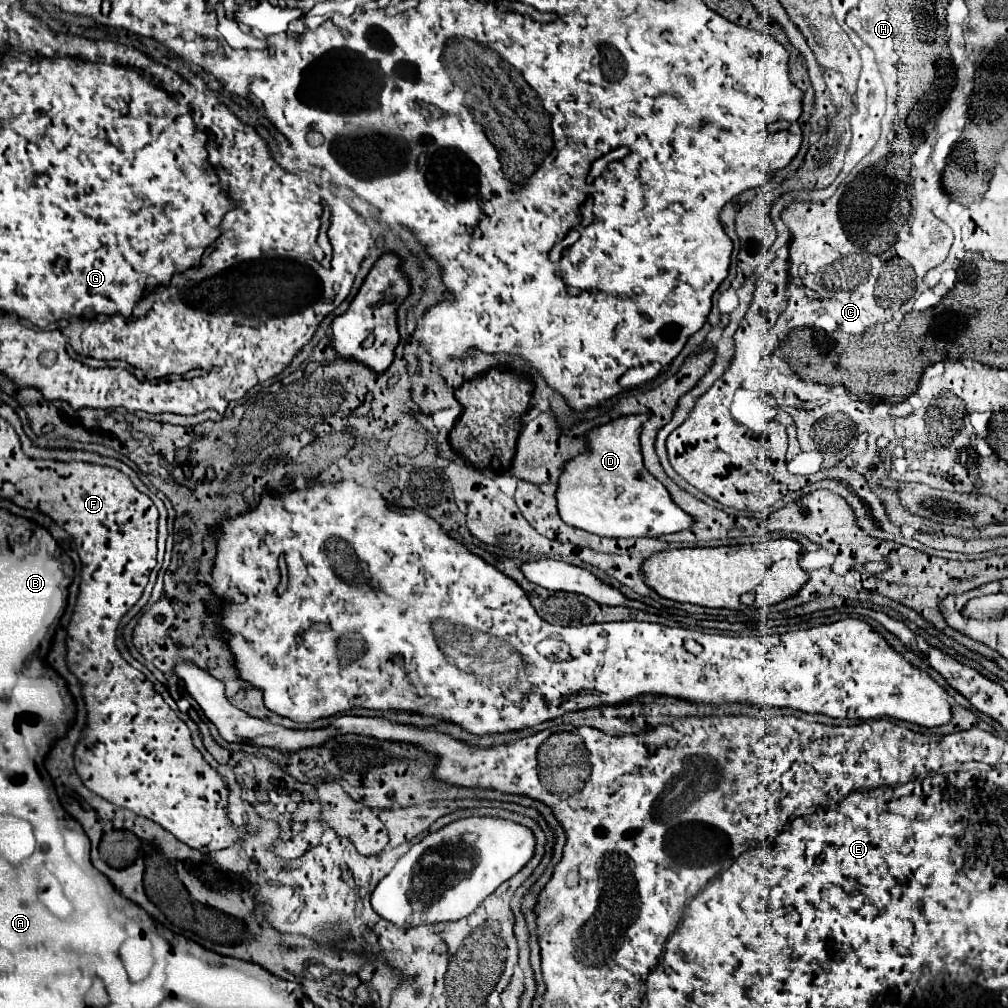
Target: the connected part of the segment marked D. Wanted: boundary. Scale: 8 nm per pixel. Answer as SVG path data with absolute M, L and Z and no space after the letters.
M629 415L589 431L589 451L565 465L557 489L559 515L567 525L613 539L661 537L695 525L695 517L679 509L663 483L643 465L639 433L645 419L647 415Z

